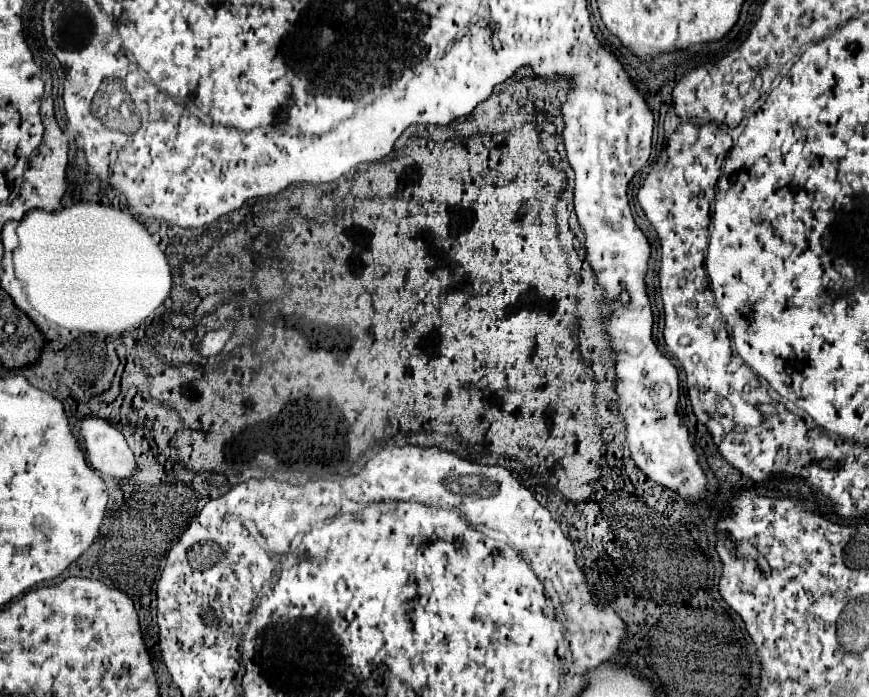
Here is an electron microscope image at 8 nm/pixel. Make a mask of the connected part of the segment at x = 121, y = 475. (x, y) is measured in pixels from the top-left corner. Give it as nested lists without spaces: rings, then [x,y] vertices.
[[[87,418],[81,422],[81,436],[89,464],[103,476],[127,480],[137,472],[137,462],[123,434],[105,420]]]

